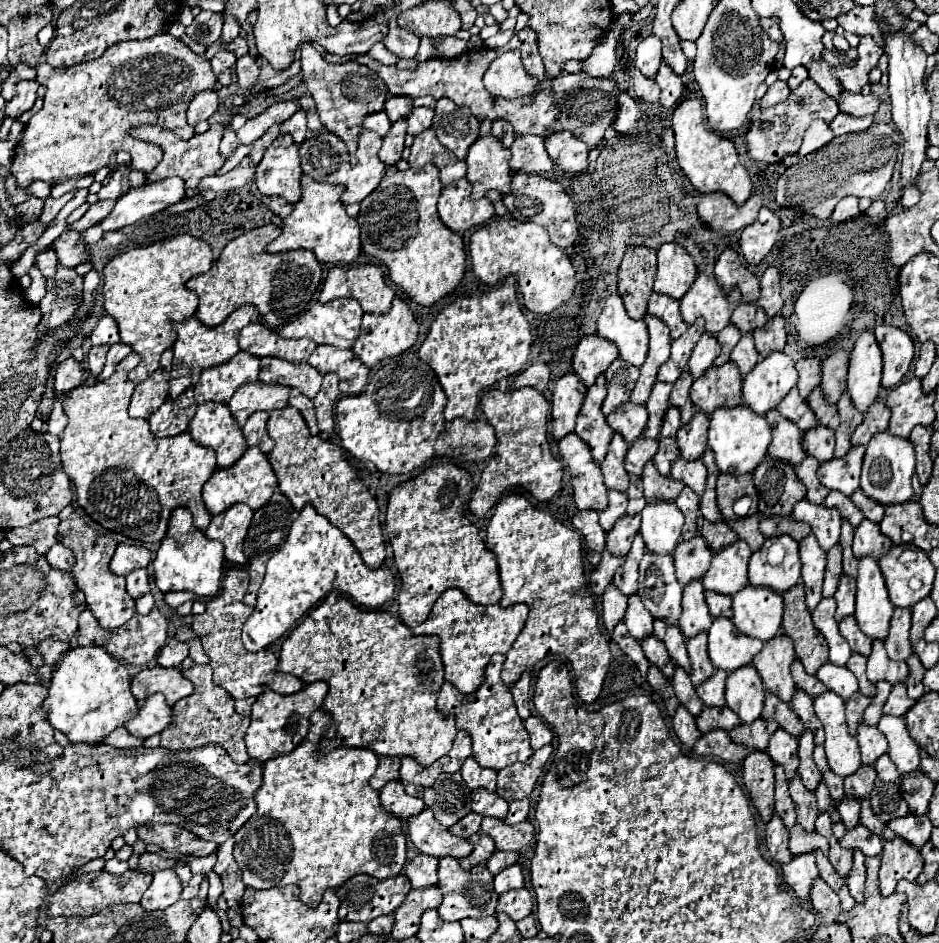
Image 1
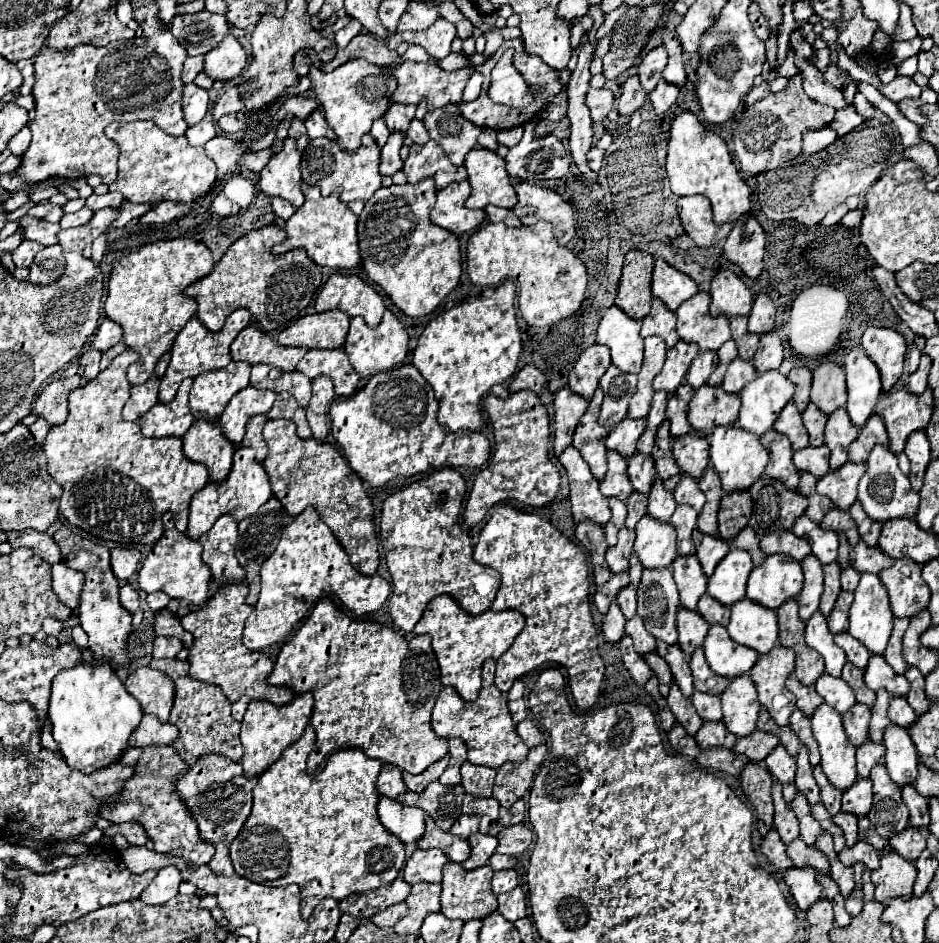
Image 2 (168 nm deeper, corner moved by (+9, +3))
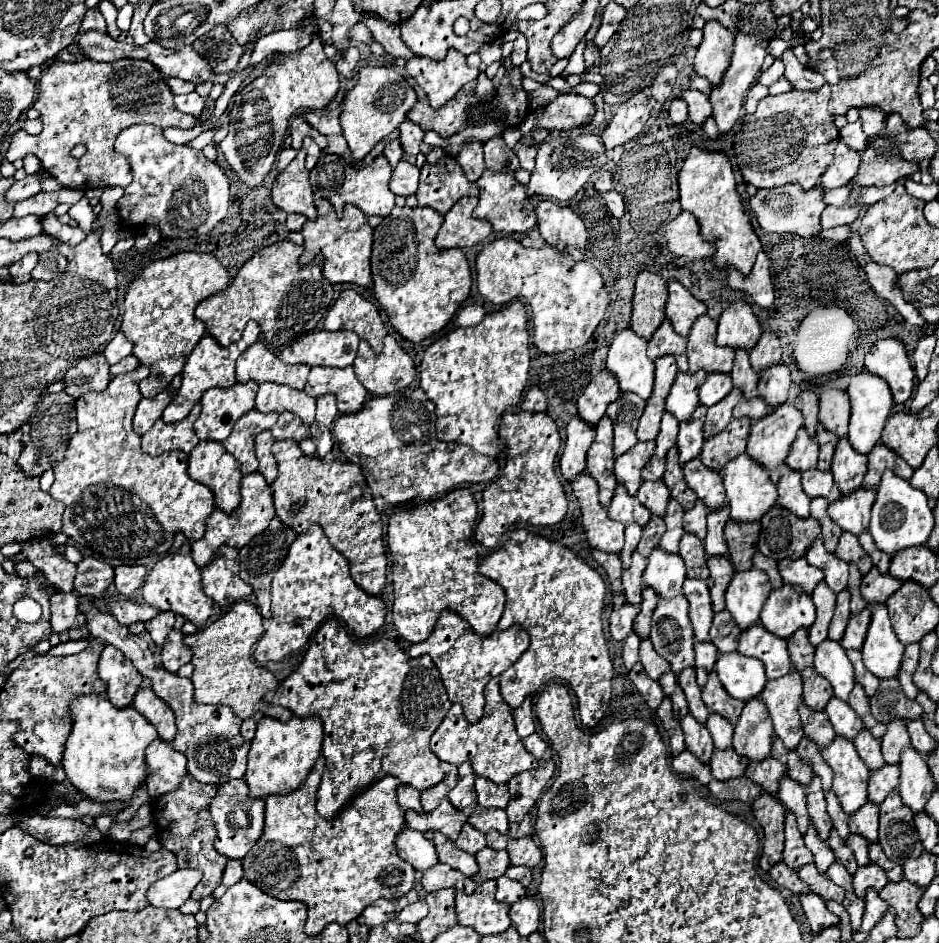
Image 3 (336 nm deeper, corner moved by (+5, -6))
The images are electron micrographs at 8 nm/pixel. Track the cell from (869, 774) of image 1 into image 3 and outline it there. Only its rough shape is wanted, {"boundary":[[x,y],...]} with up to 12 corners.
{"boundary":[[865,803],[849,817],[851,833],[877,843],[879,807]]}

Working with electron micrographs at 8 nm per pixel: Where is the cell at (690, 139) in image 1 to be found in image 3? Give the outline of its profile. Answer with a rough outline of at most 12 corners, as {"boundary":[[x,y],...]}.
{"boundary":[[693,147],[681,209],[715,245],[717,269],[749,275],[761,243],[729,159]]}

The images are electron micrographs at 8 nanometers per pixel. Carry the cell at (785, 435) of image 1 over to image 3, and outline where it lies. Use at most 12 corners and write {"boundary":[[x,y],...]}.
{"boundary":[[789,467],[773,471],[777,503],[807,519],[811,499],[801,475]]}

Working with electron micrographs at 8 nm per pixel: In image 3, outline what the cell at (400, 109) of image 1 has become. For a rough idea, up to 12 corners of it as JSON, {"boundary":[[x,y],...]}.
{"boundary":[[411,121],[401,123],[403,151],[419,153],[425,133]]}

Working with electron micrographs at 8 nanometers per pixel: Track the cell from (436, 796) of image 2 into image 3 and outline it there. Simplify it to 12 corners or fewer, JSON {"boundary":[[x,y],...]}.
{"boundary":[[443,799],[433,813],[407,811],[411,829],[457,841],[467,817]]}

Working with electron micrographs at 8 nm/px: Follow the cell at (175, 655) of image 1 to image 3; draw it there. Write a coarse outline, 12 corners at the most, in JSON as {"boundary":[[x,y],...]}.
{"boundary":[[173,631],[161,649],[169,673],[191,661],[183,645],[183,633]]}

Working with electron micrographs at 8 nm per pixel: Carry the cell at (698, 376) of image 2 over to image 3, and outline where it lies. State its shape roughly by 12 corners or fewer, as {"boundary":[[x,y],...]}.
{"boundary":[[707,375],[699,397],[705,407],[733,389],[729,375]]}

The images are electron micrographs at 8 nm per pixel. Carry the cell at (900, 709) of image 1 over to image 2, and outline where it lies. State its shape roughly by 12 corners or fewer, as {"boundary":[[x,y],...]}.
{"boundary":[[893,696],[887,714],[893,724],[907,728],[917,720],[901,696]]}

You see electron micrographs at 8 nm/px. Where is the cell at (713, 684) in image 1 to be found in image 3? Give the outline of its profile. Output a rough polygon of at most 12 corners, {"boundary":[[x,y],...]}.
{"boundary":[[711,715],[707,729],[717,749],[733,747],[733,725]]}

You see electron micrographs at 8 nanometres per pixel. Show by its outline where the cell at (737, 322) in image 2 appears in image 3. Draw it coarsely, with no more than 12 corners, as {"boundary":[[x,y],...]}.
{"boundary":[[737,351],[731,371],[735,389],[745,399],[757,397],[759,375],[749,355]]}

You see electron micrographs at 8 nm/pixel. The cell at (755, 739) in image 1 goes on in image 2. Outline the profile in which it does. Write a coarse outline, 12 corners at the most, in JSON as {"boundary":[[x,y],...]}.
{"boundary":[[755,730],[733,750],[761,762],[779,744],[775,734]]}

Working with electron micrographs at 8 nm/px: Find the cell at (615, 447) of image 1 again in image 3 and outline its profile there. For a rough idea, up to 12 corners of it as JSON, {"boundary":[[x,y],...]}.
{"boundary":[[619,485],[609,519],[645,527],[651,513]]}

